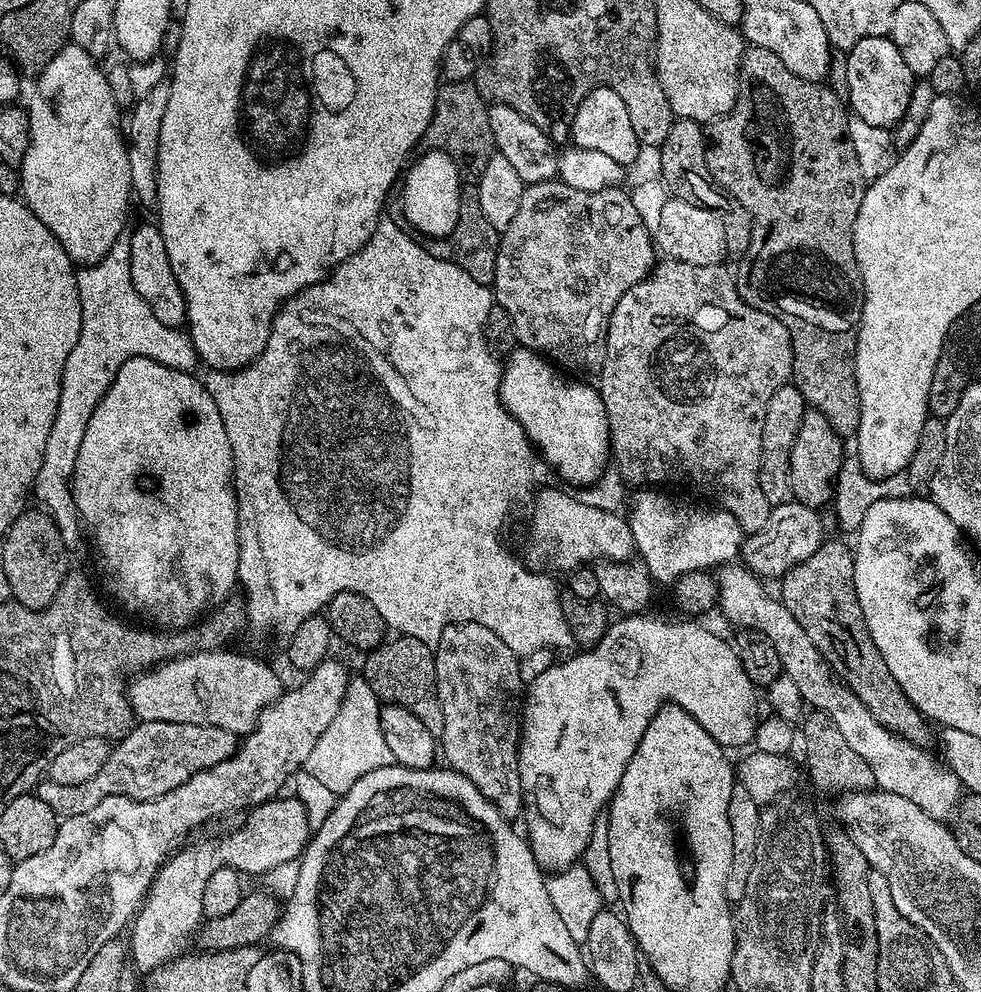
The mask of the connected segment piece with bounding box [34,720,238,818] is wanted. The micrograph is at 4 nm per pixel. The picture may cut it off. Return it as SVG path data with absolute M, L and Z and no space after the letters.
M182 722L137 723L132 731L109 751L104 771L94 774L90 782L78 786L62 786L44 778L37 783L34 794L61 817L77 816L102 802L107 796L128 796L131 800L153 800L178 786L192 776L218 766L230 758L238 747L238 737L232 732L218 730L209 724Z

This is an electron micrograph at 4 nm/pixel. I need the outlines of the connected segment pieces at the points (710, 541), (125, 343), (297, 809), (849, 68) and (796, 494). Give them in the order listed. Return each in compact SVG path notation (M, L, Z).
M664 490L637 492L640 493L633 500L631 497L626 519L636 543L635 555L641 556L639 559L653 581L661 580L668 586L682 574L712 570L733 563L741 555L746 533L738 526L734 514L726 509L691 504L688 500L667 496Z
M127 238L116 240L114 246L110 246L110 250L98 263L81 267L76 273L76 281L82 302L82 330L62 370L58 410L54 418L54 426L50 430L50 438L46 438L46 454L42 454L42 466L38 470L34 489L34 500L37 500L40 503L37 505L47 512L54 526L58 526L58 534L62 534L62 542L65 546L78 543L80 536L82 540L80 515L72 497L72 475L74 462L78 458L78 446L82 446L82 434L86 434L86 422L90 422L90 414L94 414L98 402L106 394L110 382L114 382L118 370L135 356L145 356L154 362L162 362L162 366L170 366L174 370L183 372L192 372L198 364L196 347L194 342L189 340L187 331L162 326L162 322L154 318L154 310L150 310L150 306L142 302L142 294L134 290L134 282L130 282L130 242Z
M273 798L258 805L257 808L251 809L243 817L243 819L245 818L244 825L234 829L229 836L224 836L221 840L208 840L201 848L181 847L175 855L160 865L145 901L130 928L130 933L132 932L130 960L131 963L136 963L138 971L151 974L164 964L170 964L172 961L180 959L189 951L187 936L191 932L193 935L202 923L202 909L200 907L202 894L206 894L206 882L210 882L210 874L214 874L214 870L222 870L224 867L233 868L235 872L241 873L245 877L256 876L256 878L260 878L263 877L264 873L274 870L274 866L278 866L282 862L299 861L310 839L308 812L296 800L280 799Z
M888 36L862 38L846 52L846 104L851 115L870 122L870 126L895 129L897 122L910 106L914 77L906 66L898 46Z
M814 407L805 411L802 426L798 426L798 438L794 438L794 450L790 450L790 482L795 503L817 510L823 509L823 504L824 507L831 505L846 455L844 444L845 441L836 433L834 426L826 422L826 414Z

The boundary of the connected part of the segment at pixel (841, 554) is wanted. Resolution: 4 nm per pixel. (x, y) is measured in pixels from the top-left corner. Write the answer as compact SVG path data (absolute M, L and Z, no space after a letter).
M825 539L821 548L814 550L814 554L806 558L806 562L789 570L778 585L780 585L778 599L791 614L794 614L794 618L802 624L807 637L818 648L819 653L836 672L837 677L858 696L859 701L866 706L867 710L870 710L870 714L877 719L878 723L912 744L923 745L924 739L928 736L929 721L908 701L902 686L898 686L894 674L890 674L890 666L886 666L886 658L882 658L878 646L874 646L874 638L870 638L870 630L864 621L862 606L858 606L858 594L854 590L853 549L849 545L847 548L840 540Z

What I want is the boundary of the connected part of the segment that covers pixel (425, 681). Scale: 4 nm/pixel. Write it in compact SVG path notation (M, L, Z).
M397 635L392 639L365 655L368 657L365 658L362 669L364 680L380 701L410 710L410 714L414 714L414 718L418 718L418 722L422 722L422 726L426 726L426 730L438 738L442 734L444 723L436 689L436 653L429 645L418 642L418 638Z

